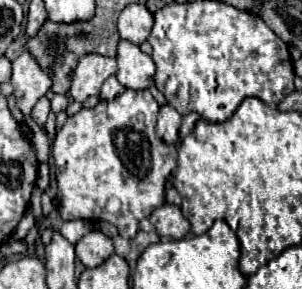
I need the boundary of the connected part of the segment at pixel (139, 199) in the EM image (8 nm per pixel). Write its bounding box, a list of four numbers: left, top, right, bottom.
[52,89,180,239]

